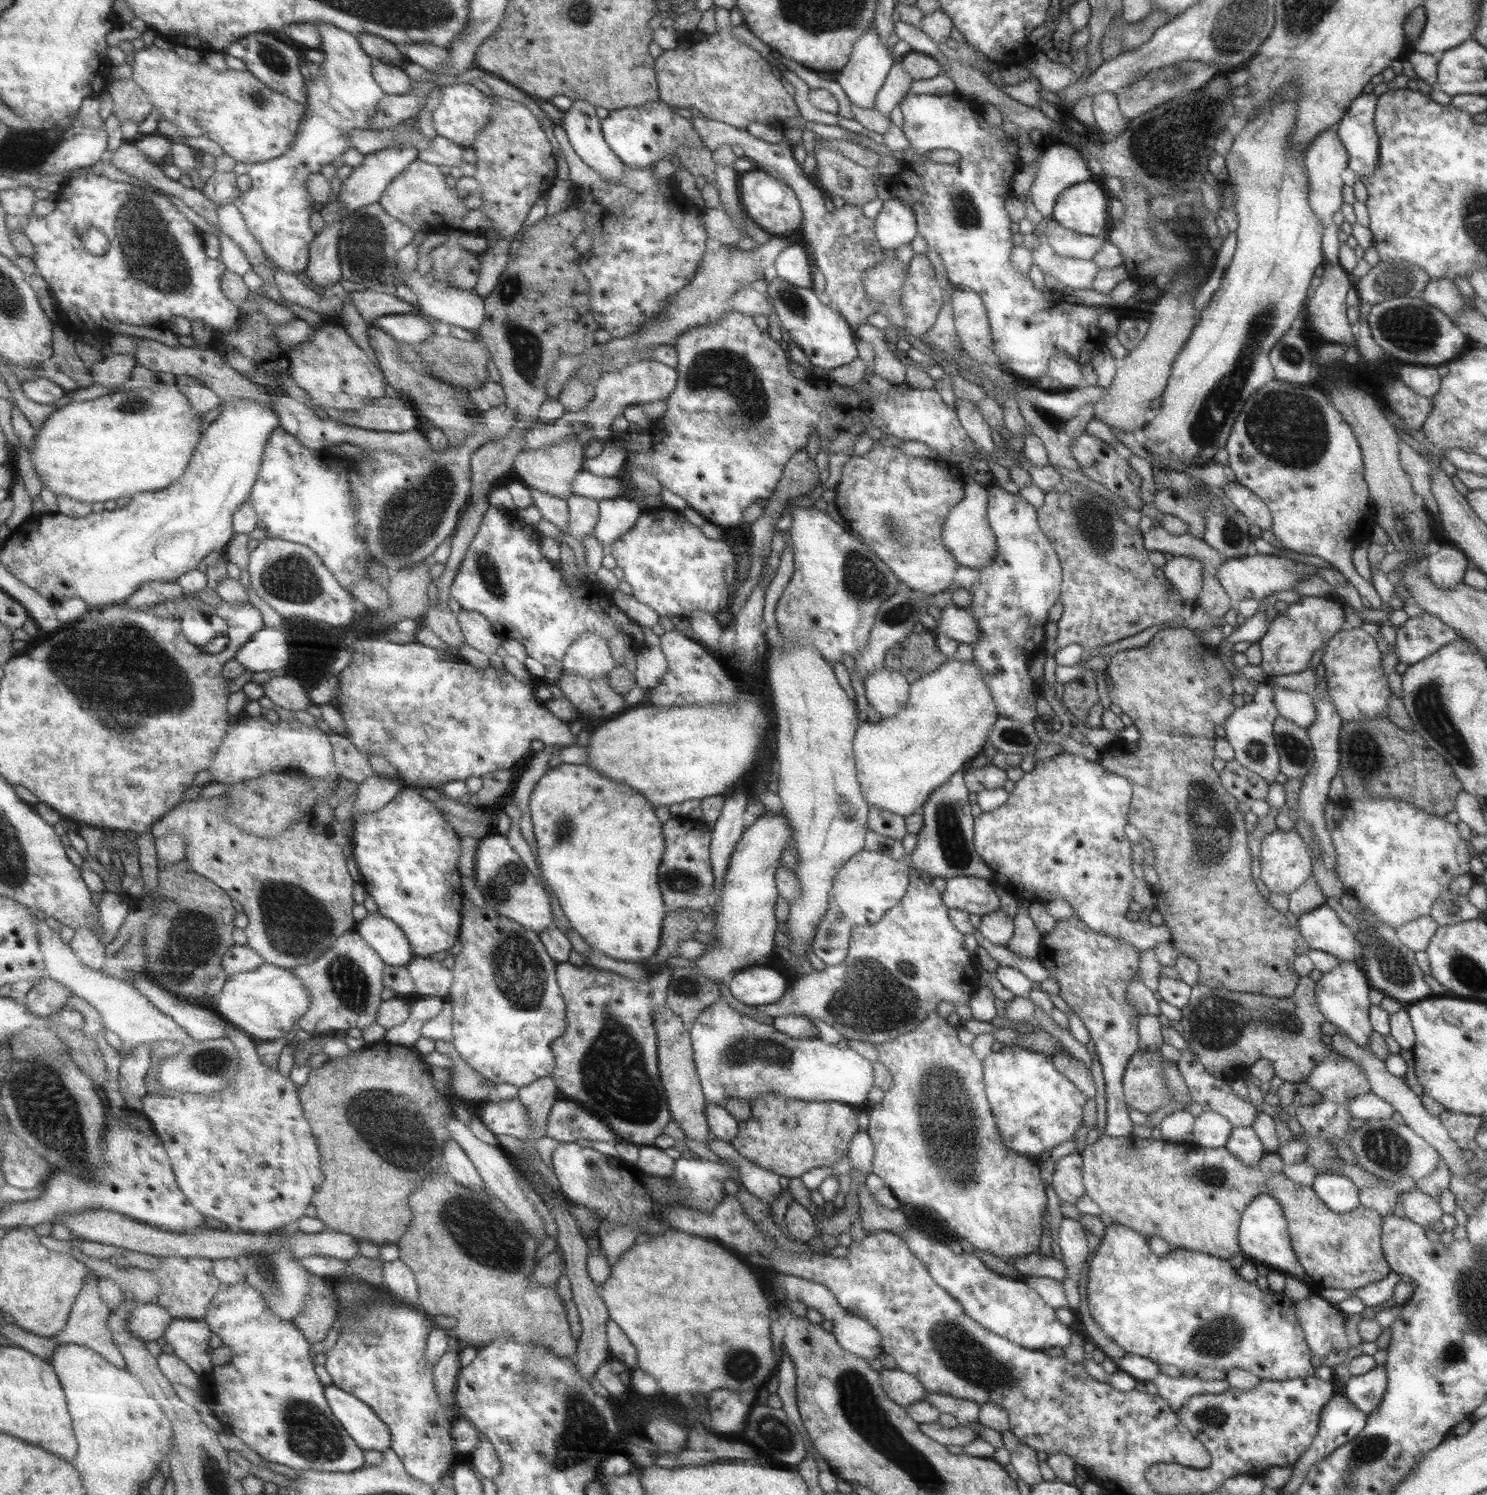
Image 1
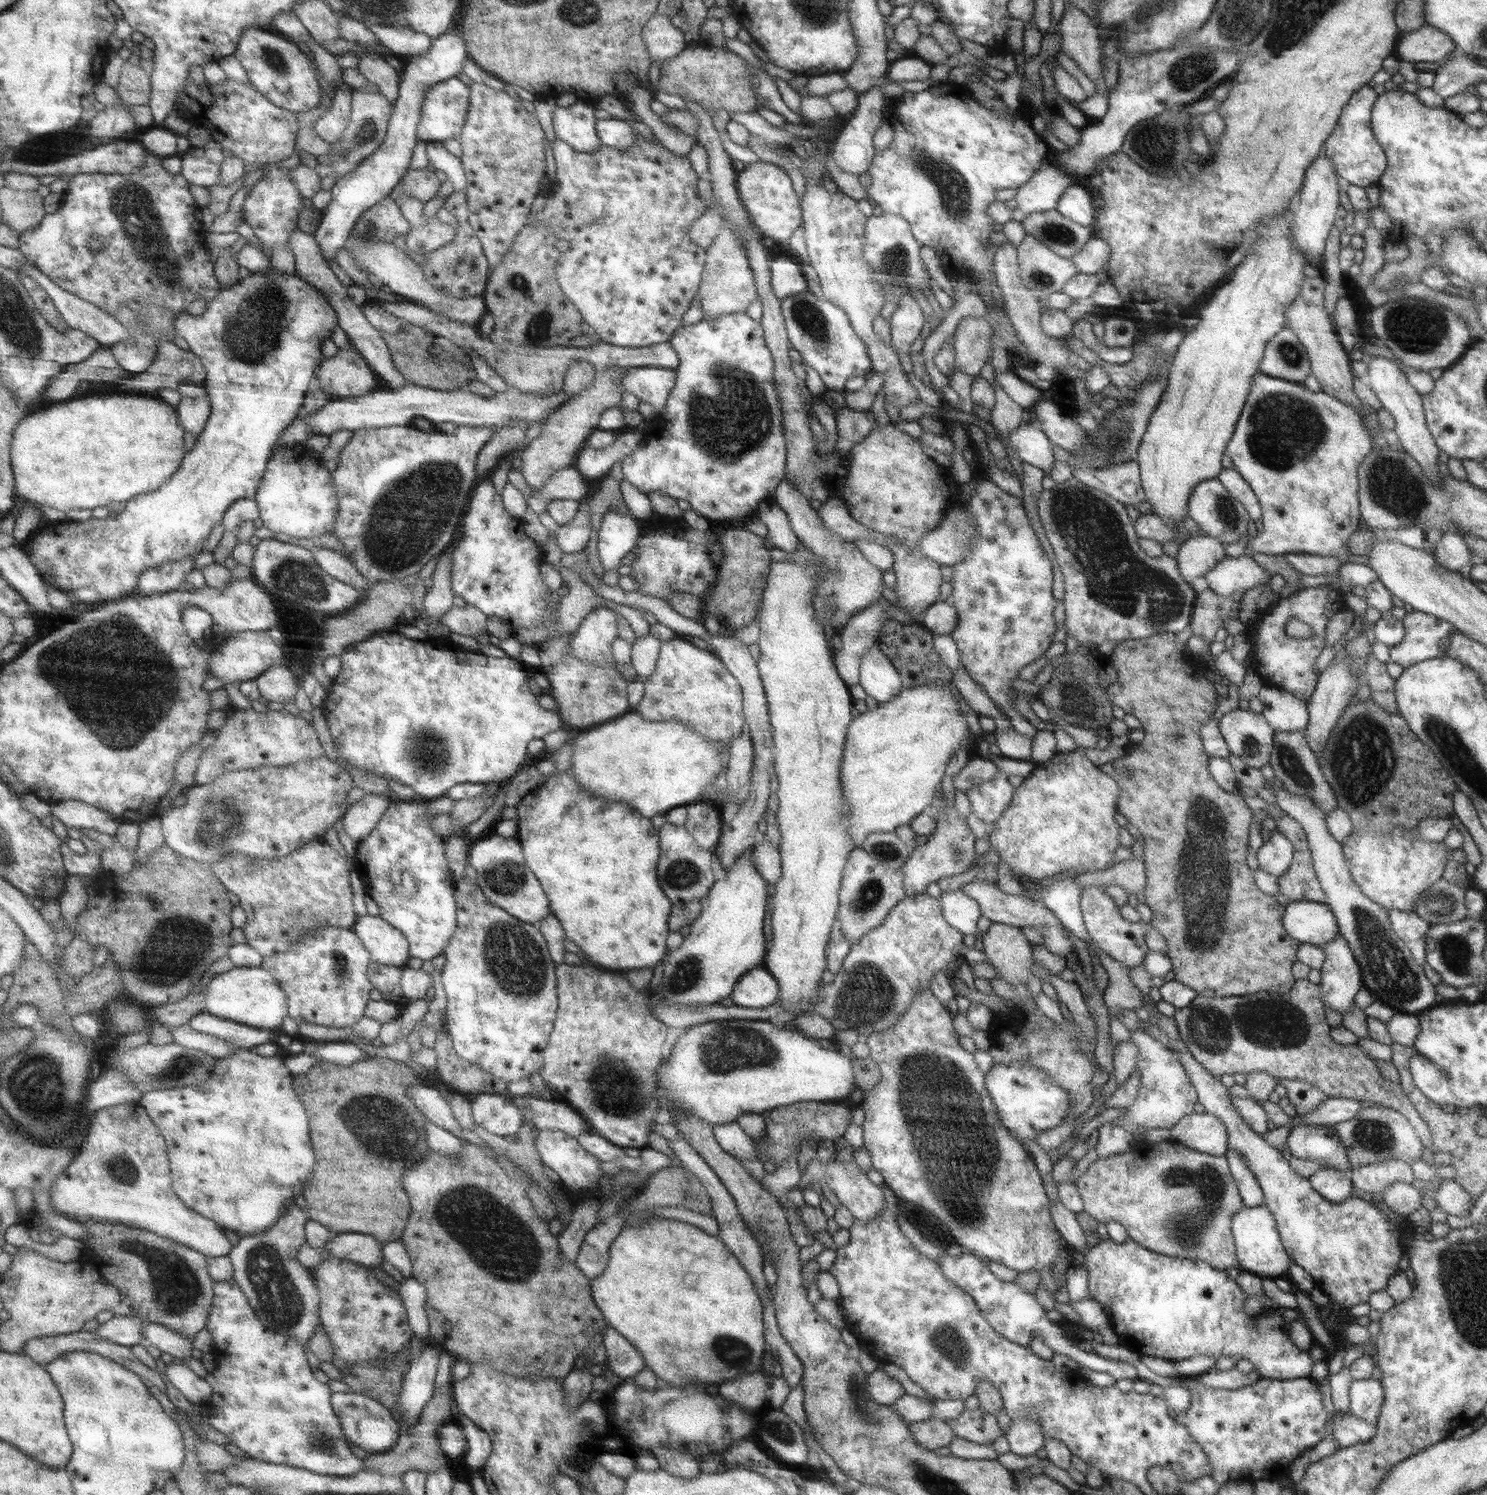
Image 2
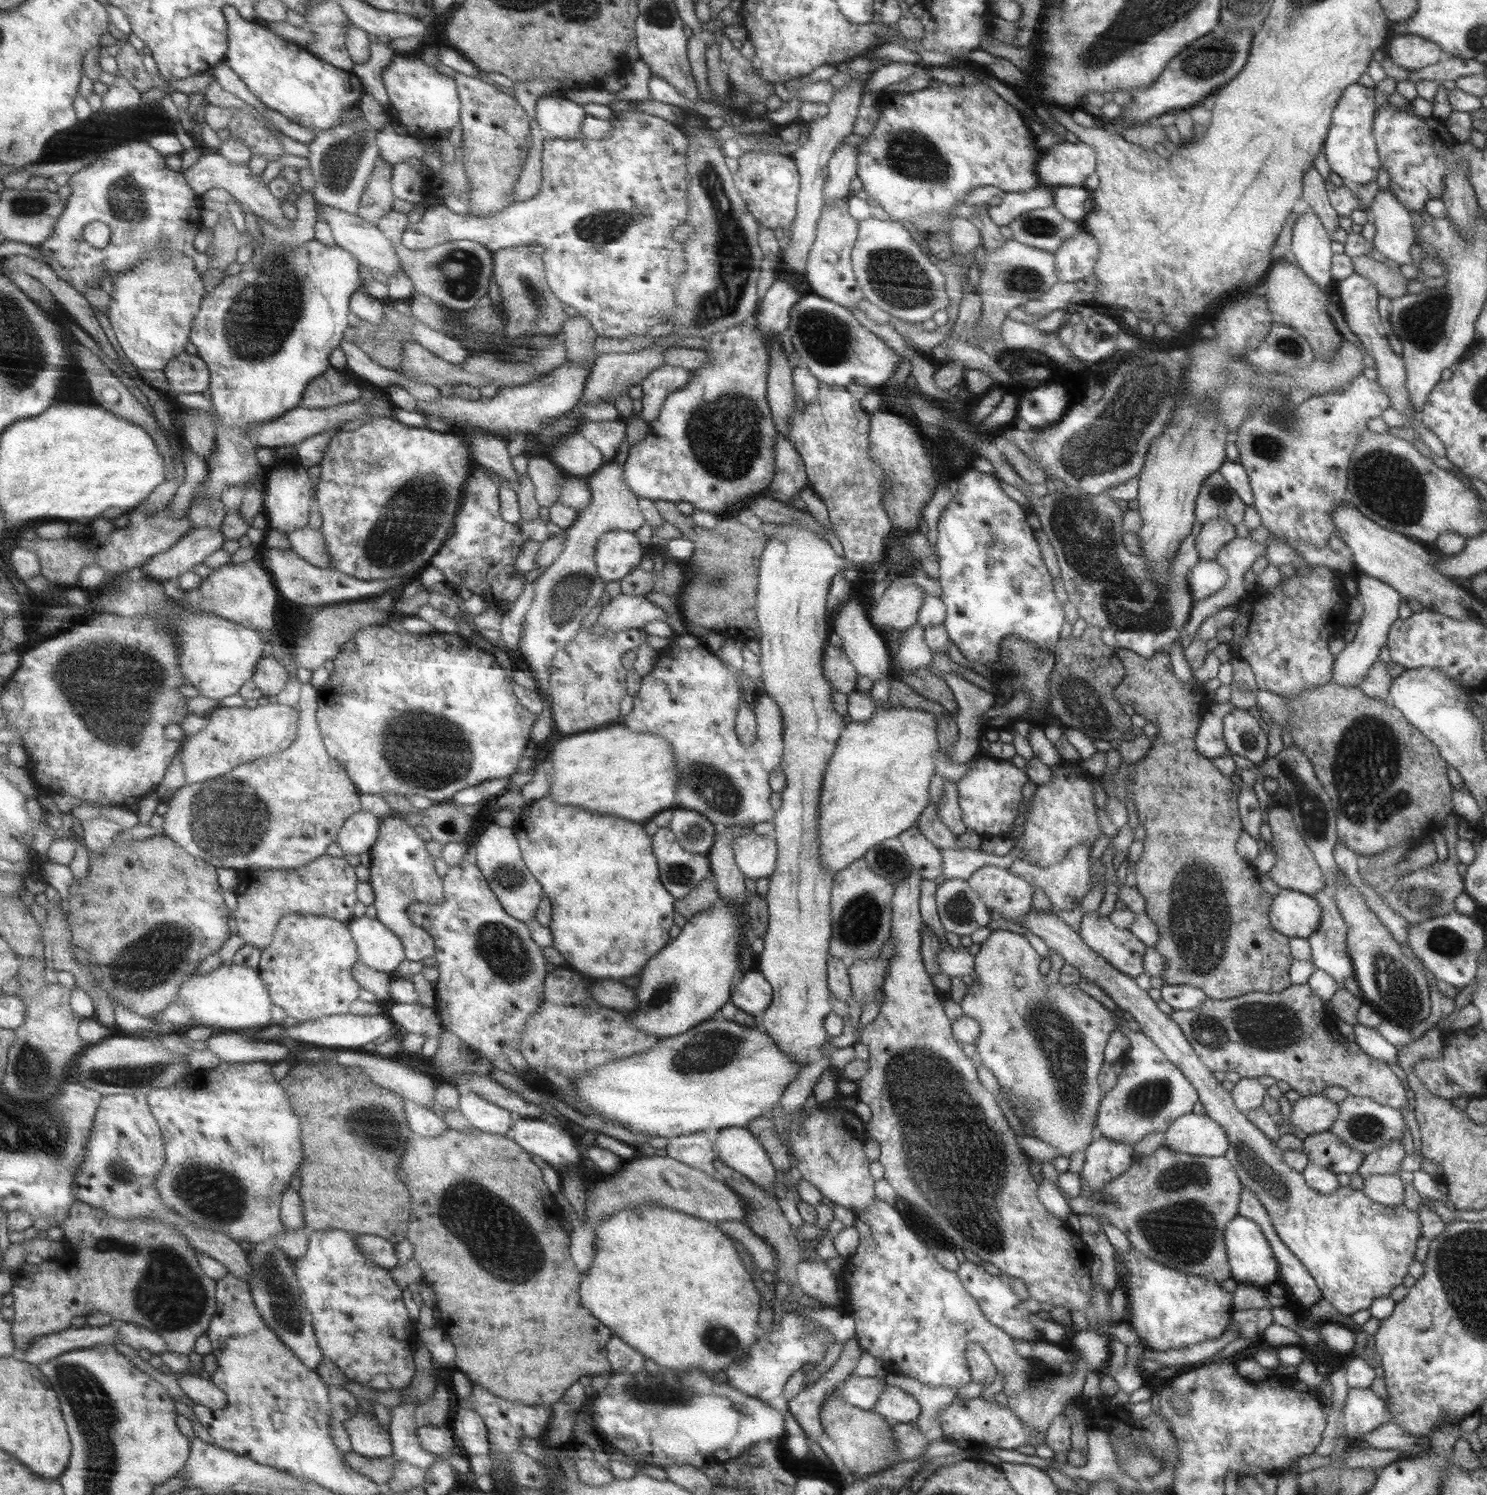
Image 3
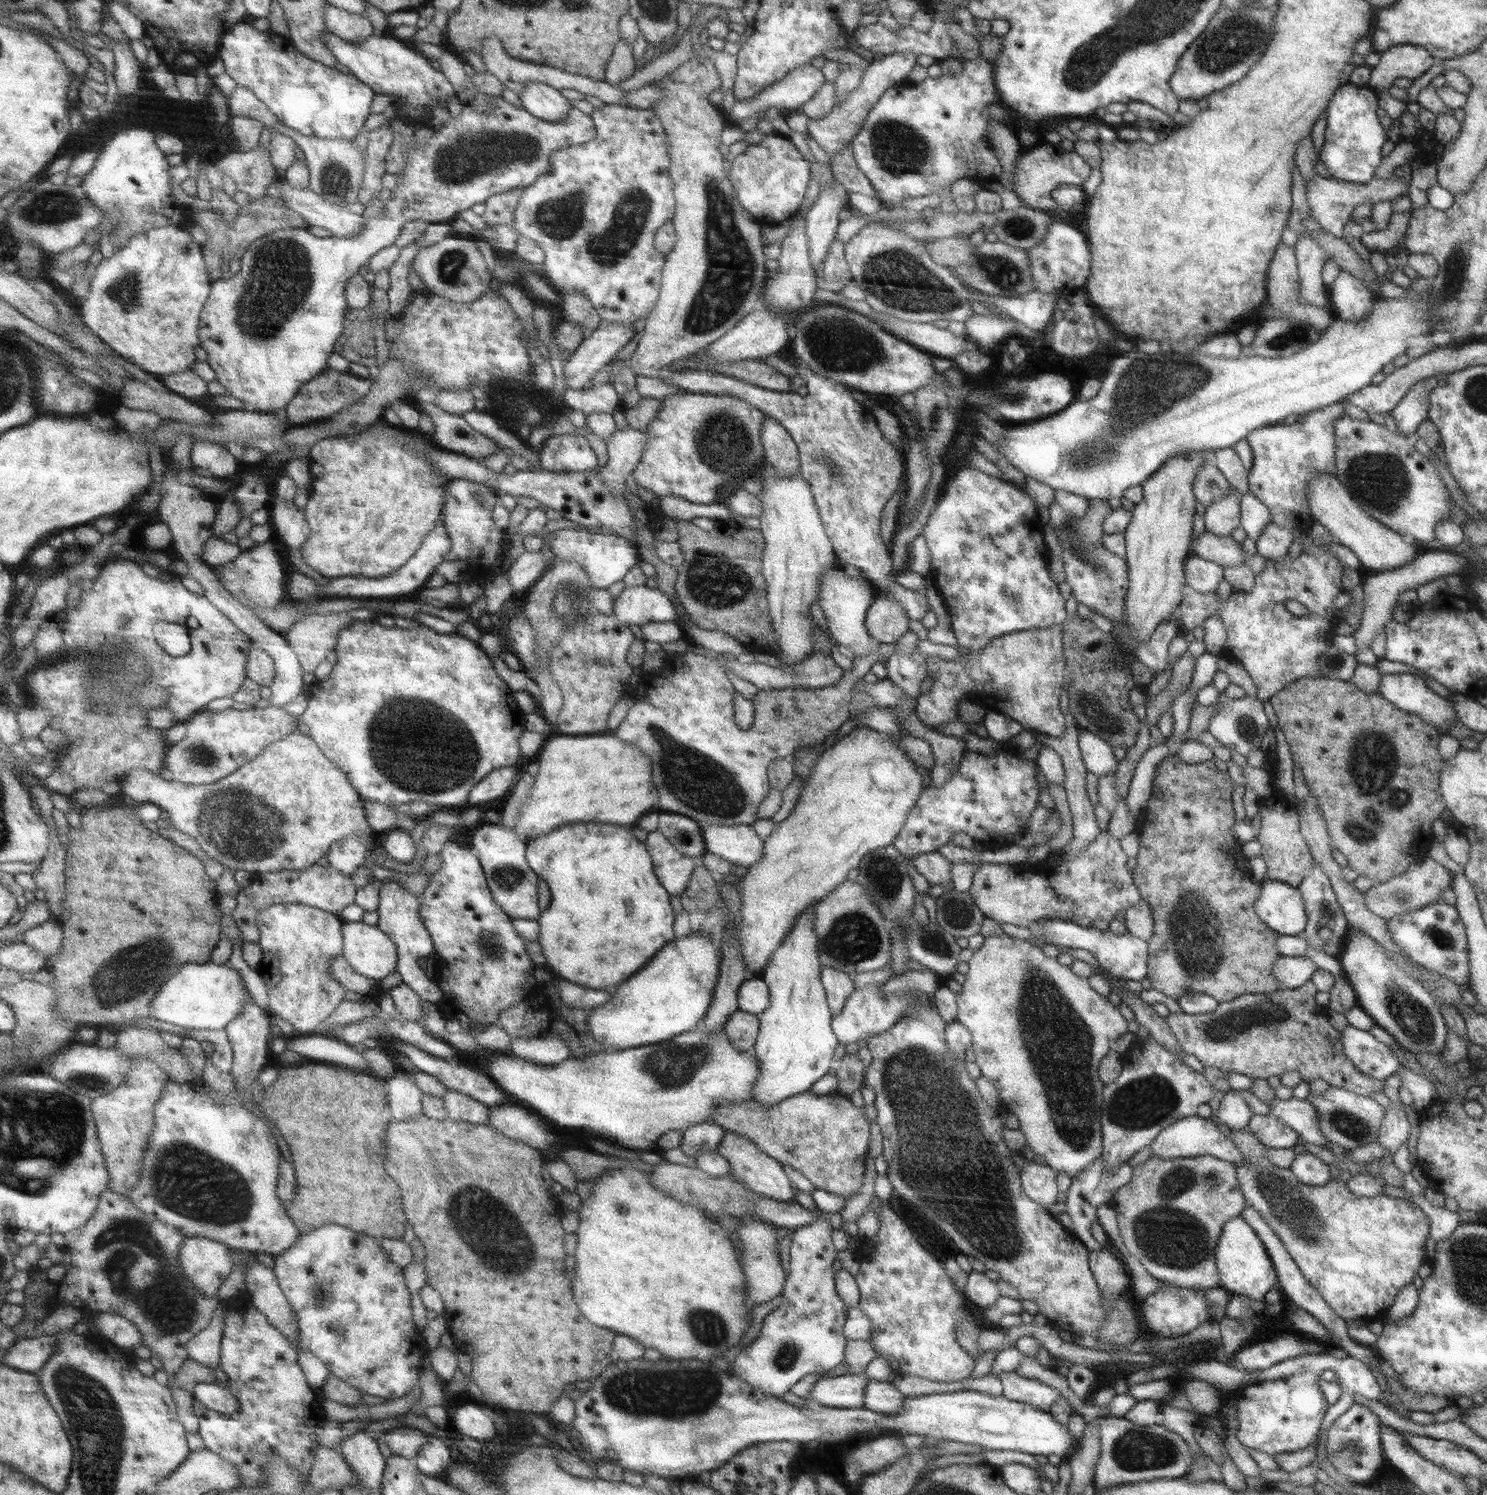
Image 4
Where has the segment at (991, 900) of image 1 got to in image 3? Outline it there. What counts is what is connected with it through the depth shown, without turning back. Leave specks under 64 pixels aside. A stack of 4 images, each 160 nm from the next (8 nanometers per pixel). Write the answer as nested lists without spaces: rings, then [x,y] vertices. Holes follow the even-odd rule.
[[[1034,906],[1024,916],[1022,926],[1032,934],[1040,937],[1048,946],[1049,950],[1060,954],[1065,964],[1075,966],[1080,972],[1082,979],[1099,986],[1106,995],[1116,1003],[1120,1012],[1127,1011],[1134,1017],[1141,1027],[1141,1031],[1147,1034],[1166,1058],[1173,1062],[1192,1083],[1199,1094],[1199,1101],[1204,1105],[1206,1115],[1224,1127],[1228,1136],[1230,1148],[1225,1152],[1225,1157],[1232,1163],[1239,1179],[1244,1187],[1248,1187],[1260,1202],[1265,1206],[1273,1225],[1275,1226],[1281,1241],[1301,1260],[1301,1263],[1315,1278],[1318,1288],[1323,1297],[1332,1303],[1332,1306],[1343,1315],[1350,1316],[1358,1310],[1370,1308],[1375,1298],[1391,1296],[1395,1286],[1402,1285],[1402,1281],[1409,1273],[1409,1266],[1414,1262],[1416,1242],[1422,1236],[1420,1218],[1417,1212],[1412,1212],[1405,1207],[1386,1206],[1374,1202],[1368,1198],[1362,1190],[1351,1189],[1341,1186],[1332,1194],[1316,1192],[1308,1186],[1304,1175],[1296,1172],[1284,1162],[1283,1151],[1277,1144],[1269,1140],[1244,1113],[1241,1113],[1232,1098],[1231,1092],[1222,1087],[1214,1077],[1213,1072],[1199,1059],[1190,1041],[1182,1032],[1182,1029],[1167,1014],[1164,1014],[1157,1003],[1142,990],[1134,978],[1114,968],[1103,956],[1100,956],[1092,947],[1084,944],[1084,940],[1065,924],[1056,913],[1038,912]]]

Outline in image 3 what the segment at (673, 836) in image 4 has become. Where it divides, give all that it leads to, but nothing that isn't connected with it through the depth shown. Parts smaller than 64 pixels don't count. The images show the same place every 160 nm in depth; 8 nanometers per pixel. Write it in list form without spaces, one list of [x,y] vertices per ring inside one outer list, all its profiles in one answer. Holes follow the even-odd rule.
[[[675,808],[669,827],[684,850],[705,855],[719,833],[719,827],[700,811],[685,808]]]

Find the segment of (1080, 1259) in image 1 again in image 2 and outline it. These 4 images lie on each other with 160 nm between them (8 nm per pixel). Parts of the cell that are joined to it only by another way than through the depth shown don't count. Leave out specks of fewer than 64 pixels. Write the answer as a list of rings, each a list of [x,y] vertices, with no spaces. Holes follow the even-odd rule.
[[[1051,1202],[1053,1223],[1061,1234],[1061,1238],[1069,1248],[1082,1252],[1086,1246],[1086,1237],[1075,1212],[1068,1210],[1061,1202]],[[1092,1299],[1083,1301],[1070,1301],[1071,1306],[1083,1320],[1083,1325],[1094,1332],[1099,1332],[1110,1346],[1120,1346],[1120,1338],[1114,1332],[1112,1325],[1108,1322],[1106,1313],[1101,1306]]]

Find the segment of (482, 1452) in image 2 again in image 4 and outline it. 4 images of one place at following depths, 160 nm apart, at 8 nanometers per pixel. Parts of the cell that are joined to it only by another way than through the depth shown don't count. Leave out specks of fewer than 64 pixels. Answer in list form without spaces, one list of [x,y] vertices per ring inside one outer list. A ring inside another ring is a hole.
[[[476,1401],[458,1409],[455,1425],[459,1434],[470,1436],[470,1438],[474,1438],[483,1445],[497,1435],[494,1420],[484,1413],[481,1403]]]

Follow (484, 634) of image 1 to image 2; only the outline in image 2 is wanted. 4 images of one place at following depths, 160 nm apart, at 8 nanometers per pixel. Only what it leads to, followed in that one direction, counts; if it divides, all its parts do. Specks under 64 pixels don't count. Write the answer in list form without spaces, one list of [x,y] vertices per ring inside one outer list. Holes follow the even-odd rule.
[[[467,604],[465,607],[455,606],[443,618],[443,622],[446,622],[450,631],[478,638],[480,634],[490,634],[486,619],[487,616],[479,608]]]

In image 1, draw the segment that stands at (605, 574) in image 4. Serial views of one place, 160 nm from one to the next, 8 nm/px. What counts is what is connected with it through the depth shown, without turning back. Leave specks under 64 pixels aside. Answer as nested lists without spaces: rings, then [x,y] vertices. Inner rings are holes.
[[[630,498],[602,499],[599,502],[599,520],[593,534],[609,552],[611,542],[632,530],[644,511]]]

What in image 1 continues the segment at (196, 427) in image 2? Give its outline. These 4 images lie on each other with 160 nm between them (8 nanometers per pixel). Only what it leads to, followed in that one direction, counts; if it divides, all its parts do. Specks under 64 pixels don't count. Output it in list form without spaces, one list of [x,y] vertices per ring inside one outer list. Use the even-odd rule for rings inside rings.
[[[177,375],[177,384],[180,390],[192,401],[194,410],[198,414],[202,414],[202,416],[217,409],[224,402],[214,390],[210,390],[208,386],[204,386],[202,380],[196,380],[192,375]]]

